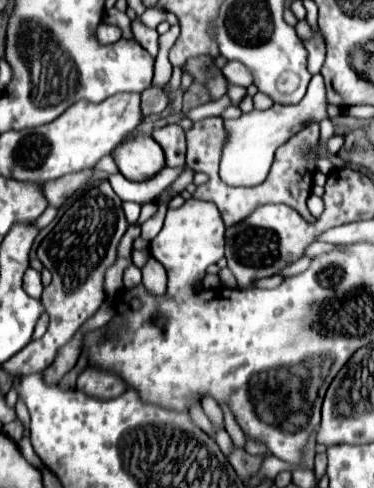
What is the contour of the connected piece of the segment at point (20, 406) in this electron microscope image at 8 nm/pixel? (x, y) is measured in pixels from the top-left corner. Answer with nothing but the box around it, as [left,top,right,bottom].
[15,399,30,436]

